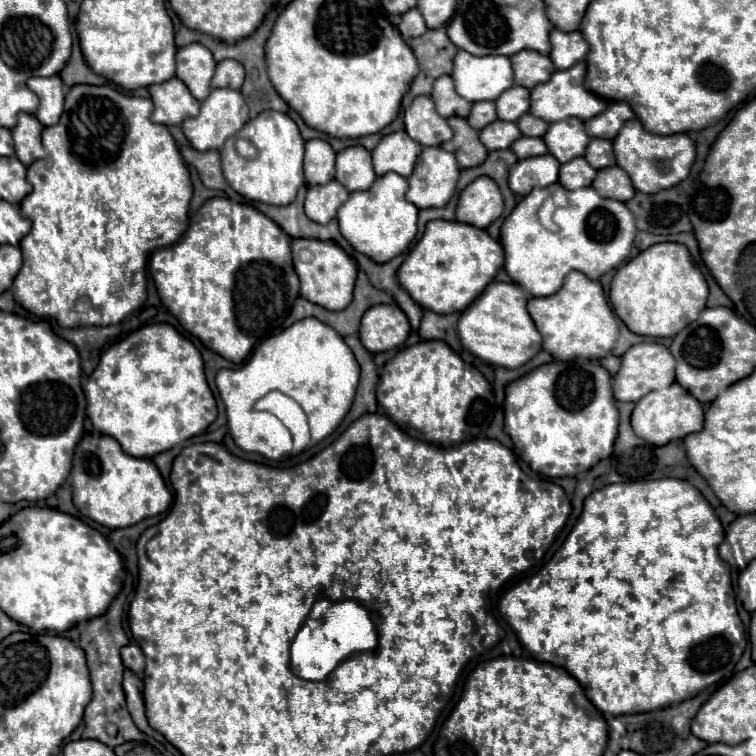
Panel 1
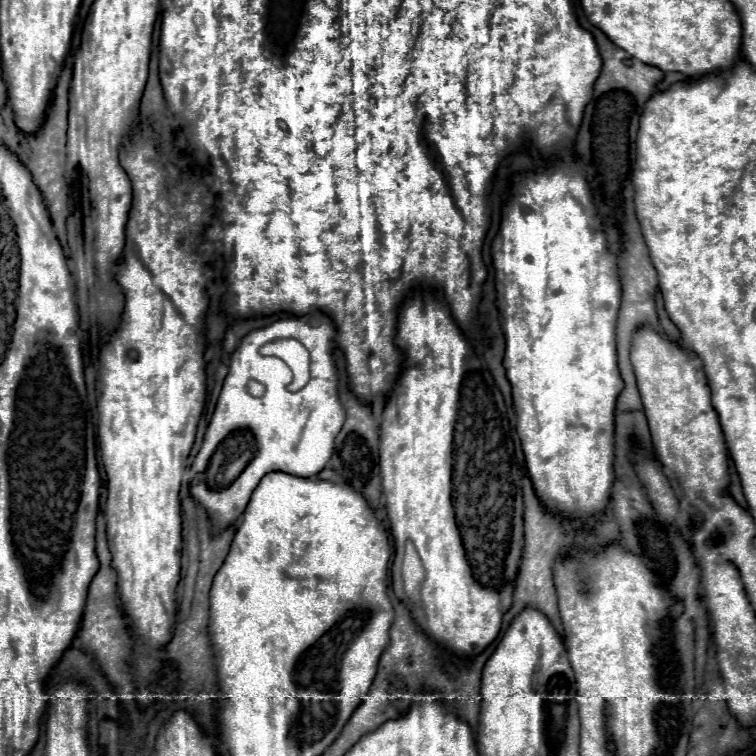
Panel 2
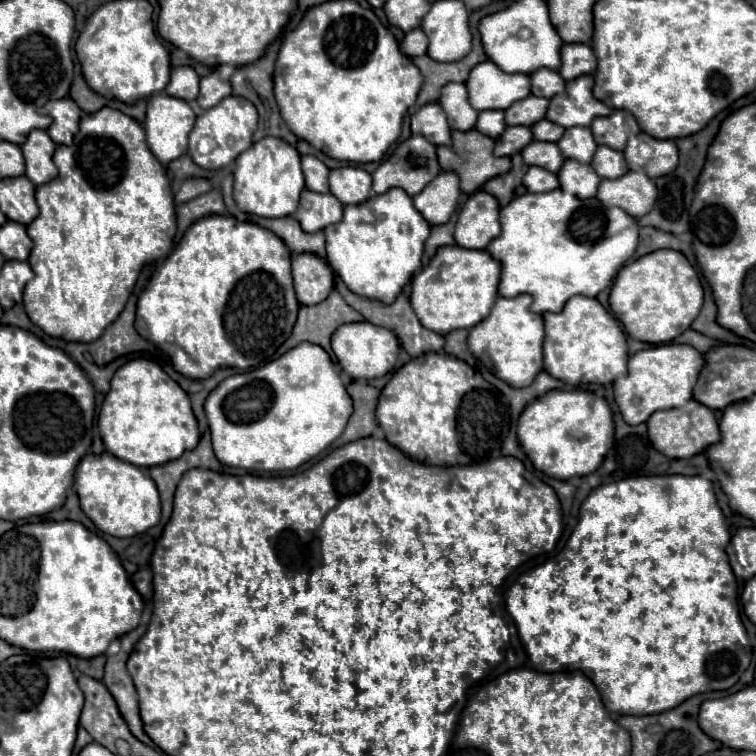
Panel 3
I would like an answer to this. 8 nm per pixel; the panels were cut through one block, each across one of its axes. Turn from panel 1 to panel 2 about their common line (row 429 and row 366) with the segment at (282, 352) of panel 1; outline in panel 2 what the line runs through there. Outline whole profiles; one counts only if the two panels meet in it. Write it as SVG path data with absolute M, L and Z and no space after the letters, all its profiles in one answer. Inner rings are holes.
M310 312L306 316L290 318L290 320L278 320L264 328L252 330L246 334L240 342L240 346L234 350L230 358L230 370L224 380L220 398L216 402L216 410L212 414L212 420L208 424L208 430L204 434L204 442L200 452L196 454L190 470L194 470L194 480L190 484L190 492L196 500L204 504L208 510L214 528L226 528L228 524L236 522L238 516L248 506L248 500L256 488L256 484L268 474L268 472L288 472L294 476L316 476L324 464L328 464L328 456L332 456L332 444L336 440L336 432L340 432L346 412L338 398L338 370L334 366L334 338L336 328L332 320L322 312ZM296 338L306 346L310 352L310 382L298 390L288 392L286 386L290 384L290 378L284 378L276 374L274 358L260 356L260 346L272 340L286 340ZM258 380L266 386L264 396L256 398L248 394L248 382ZM236 430L250 430L258 442L256 456L250 460L250 464L244 468L244 472L224 490L210 490L206 480L196 482L200 474L206 472L208 460L214 454L216 446L232 432Z

